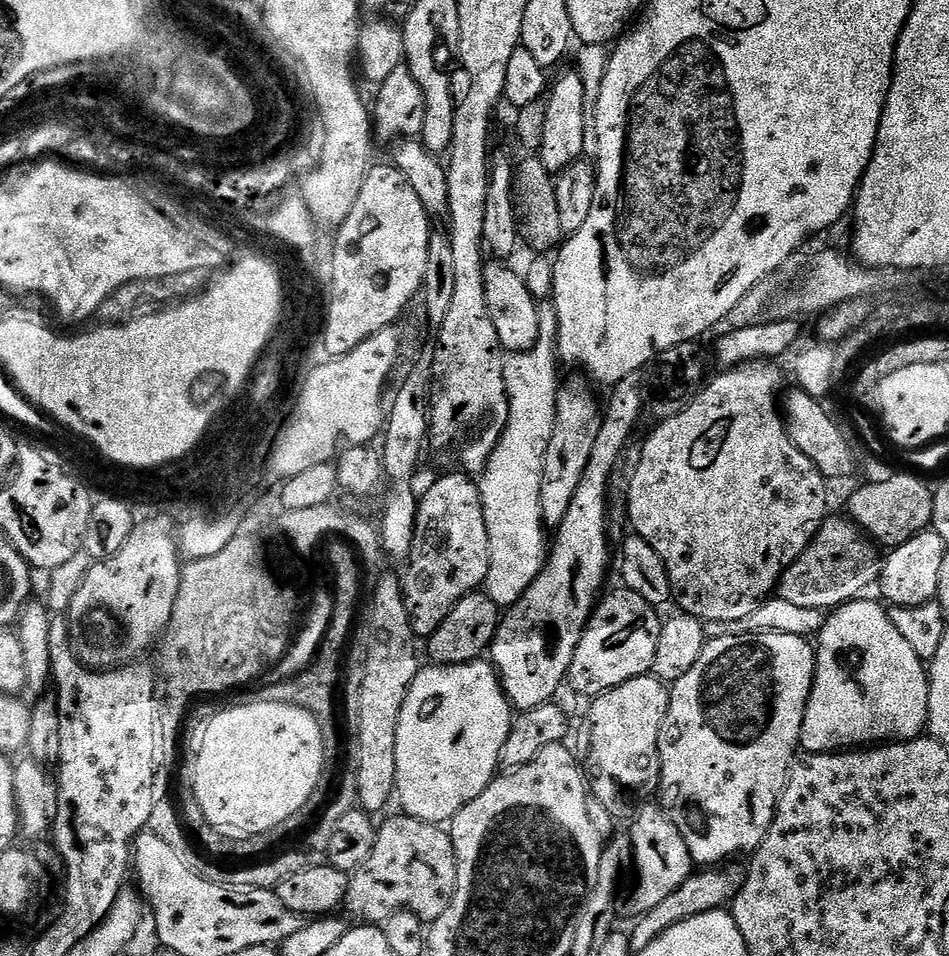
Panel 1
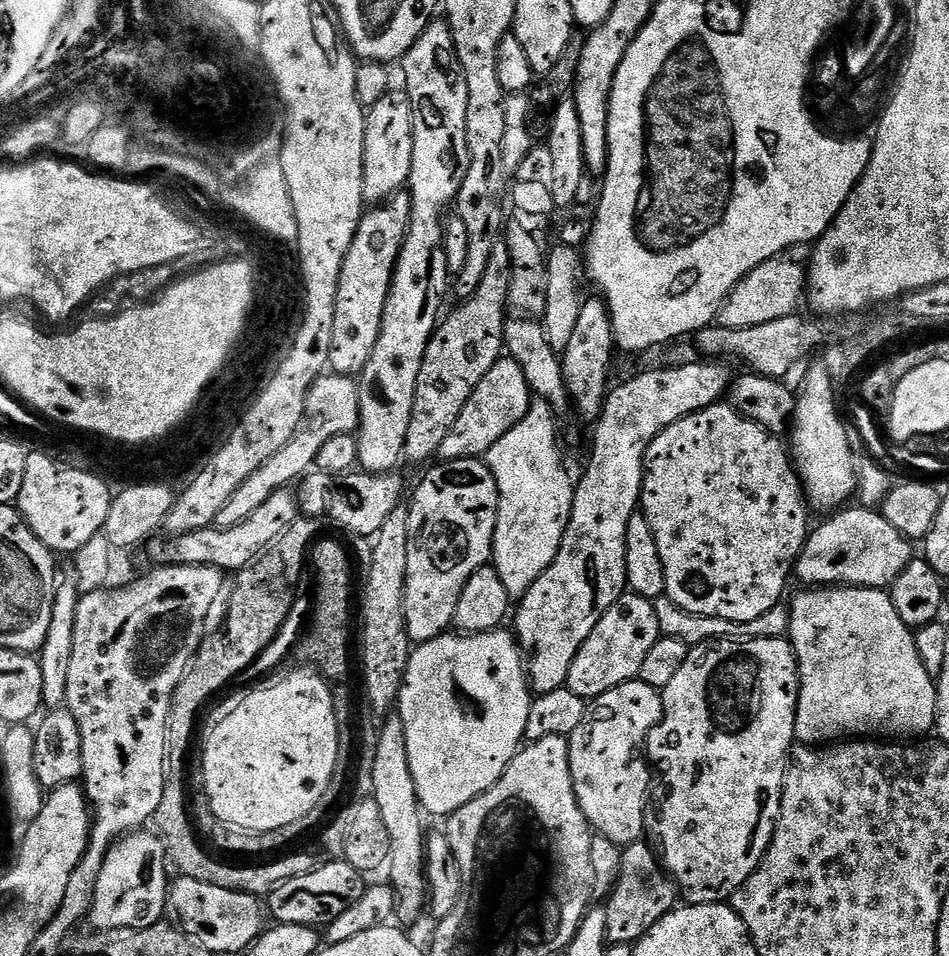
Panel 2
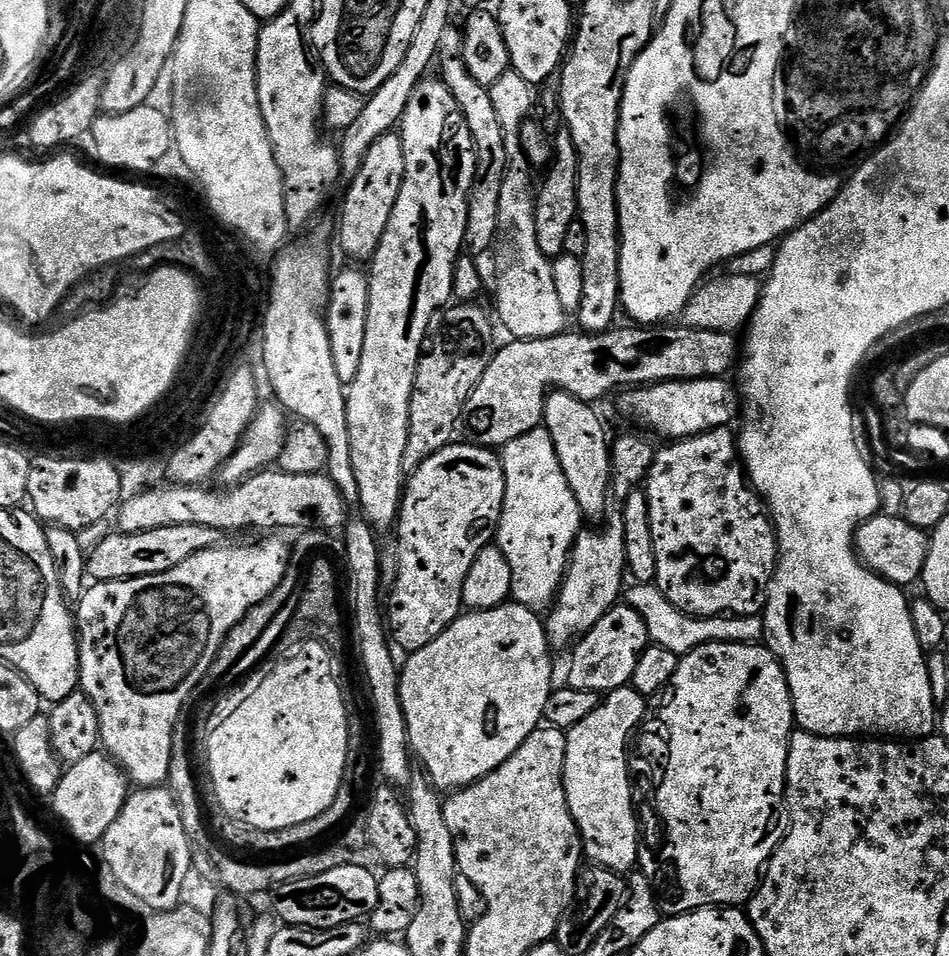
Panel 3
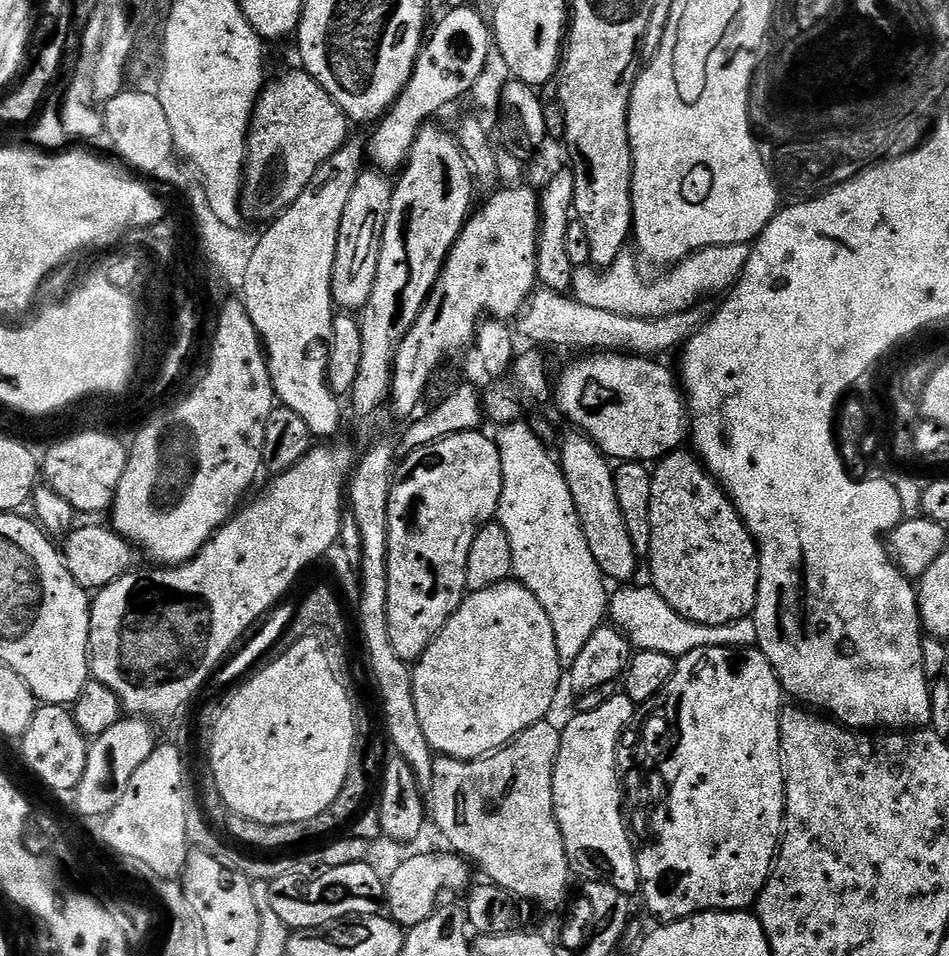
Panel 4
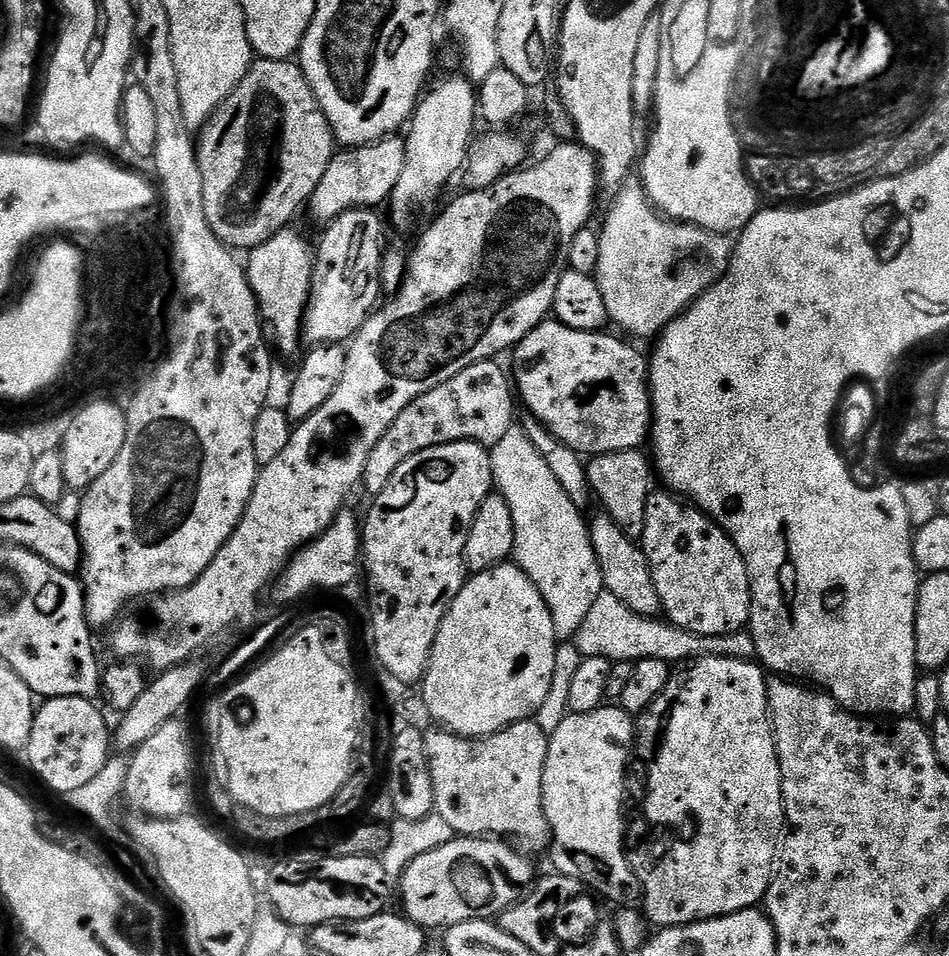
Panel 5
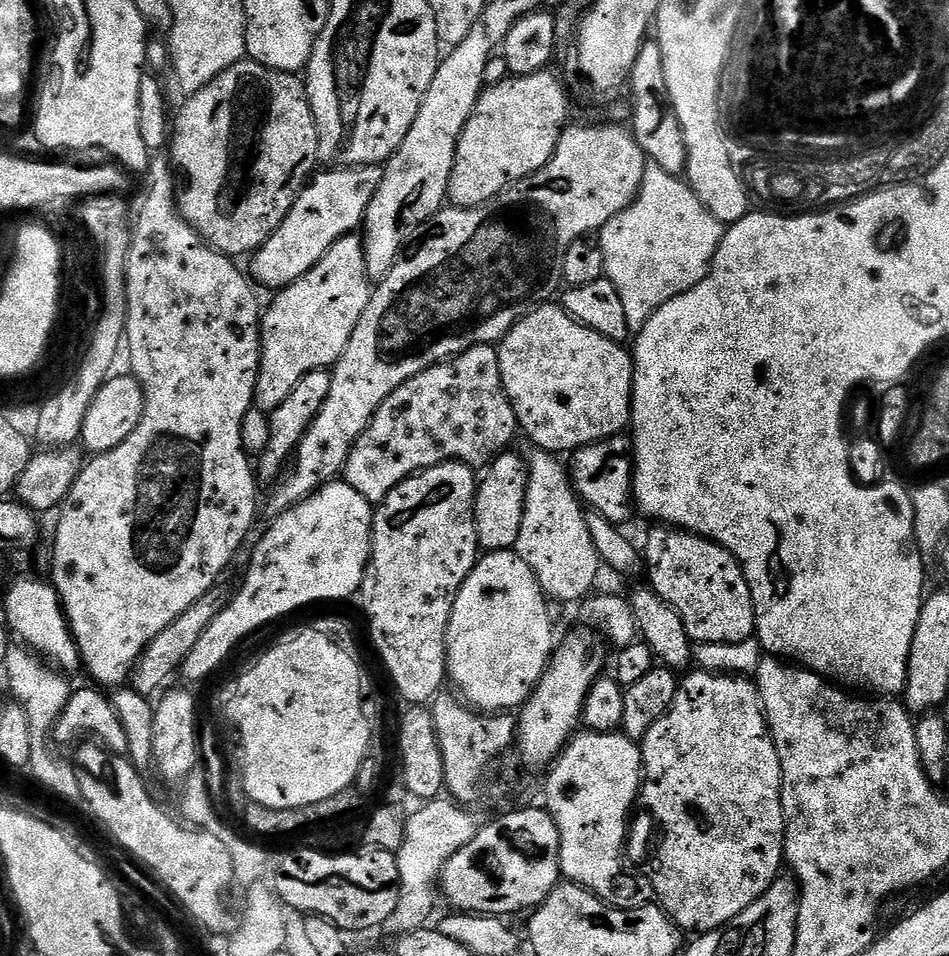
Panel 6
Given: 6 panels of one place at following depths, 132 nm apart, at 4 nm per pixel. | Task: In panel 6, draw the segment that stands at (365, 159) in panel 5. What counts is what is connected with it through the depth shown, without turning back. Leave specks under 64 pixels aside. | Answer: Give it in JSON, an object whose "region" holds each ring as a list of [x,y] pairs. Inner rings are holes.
{"region":[[[378,164],[317,171],[300,191],[300,197],[278,230],[274,230],[271,238],[251,257],[251,275],[255,283],[279,290],[301,280],[338,238],[353,235],[363,225],[364,215],[382,182],[383,173],[383,167]]]}

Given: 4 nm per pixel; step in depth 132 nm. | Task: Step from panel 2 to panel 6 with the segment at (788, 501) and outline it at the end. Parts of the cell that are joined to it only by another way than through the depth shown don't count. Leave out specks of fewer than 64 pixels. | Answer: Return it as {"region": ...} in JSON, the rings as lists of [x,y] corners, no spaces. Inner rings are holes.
{"region":[[[656,526],[652,533],[648,536],[648,541],[642,544],[644,554],[644,562],[646,568],[646,580],[652,589],[662,597],[670,606],[674,606],[674,610],[678,610],[678,614],[682,618],[682,622],[686,626],[686,634],[696,644],[713,644],[714,642],[742,642],[743,640],[753,639],[756,630],[756,608],[752,605],[752,591],[746,582],[744,572],[740,569],[738,561],[728,553],[721,544],[716,544],[713,540],[707,540],[705,536],[696,536],[692,532],[683,530],[673,530],[668,526]]]}

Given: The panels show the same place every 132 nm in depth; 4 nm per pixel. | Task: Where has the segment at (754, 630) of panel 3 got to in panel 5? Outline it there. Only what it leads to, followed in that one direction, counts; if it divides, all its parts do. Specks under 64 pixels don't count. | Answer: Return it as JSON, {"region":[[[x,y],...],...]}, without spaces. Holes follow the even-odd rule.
{"region":[[[607,590],[601,594],[598,602],[594,602],[593,609],[586,616],[586,622],[582,622],[582,626],[577,630],[575,644],[581,657],[606,658],[613,662],[658,658],[673,666],[691,661],[698,656],[729,656],[735,660],[752,660],[756,656],[751,631],[745,630],[725,636],[694,634],[682,630],[664,618],[639,616],[634,610],[630,610],[630,606],[618,602],[618,598],[614,598],[614,594]]]}

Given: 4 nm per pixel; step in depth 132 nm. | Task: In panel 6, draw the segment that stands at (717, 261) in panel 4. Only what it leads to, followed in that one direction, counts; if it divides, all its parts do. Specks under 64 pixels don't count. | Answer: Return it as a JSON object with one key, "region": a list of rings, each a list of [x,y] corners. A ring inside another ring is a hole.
{"region":[[[645,163],[636,201],[610,218],[598,233],[604,275],[614,282],[614,290],[622,298],[629,333],[640,332],[658,306],[666,306],[670,298],[686,294],[708,276],[725,231],[725,225],[710,214],[691,184],[680,176],[666,174],[662,166]]]}

